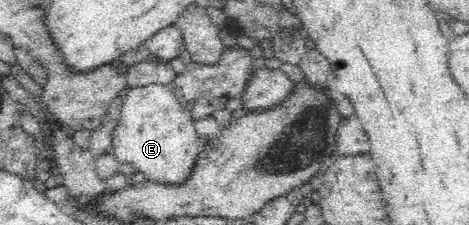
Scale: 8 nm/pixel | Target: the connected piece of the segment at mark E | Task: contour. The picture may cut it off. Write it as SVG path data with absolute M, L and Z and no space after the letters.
M169 85L132 87L123 97L118 123L112 132L113 155L120 163L131 162L146 179L164 185L181 184L191 174L203 147L194 121Z

